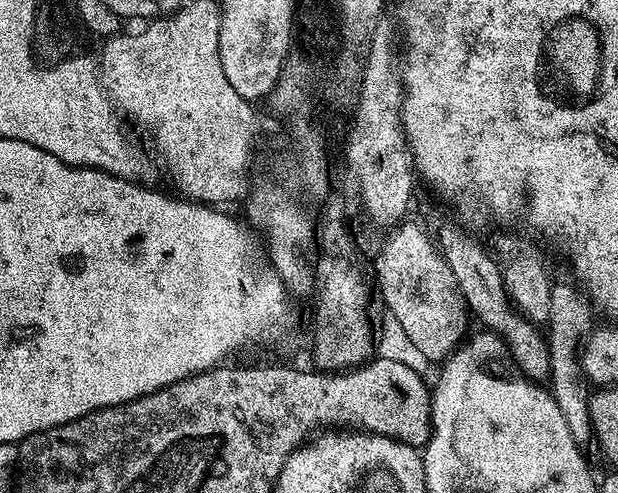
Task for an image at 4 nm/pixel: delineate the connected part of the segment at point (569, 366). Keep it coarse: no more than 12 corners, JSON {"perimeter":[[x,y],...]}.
{"perimeter":[[576,285],[552,287],[551,393],[578,444],[590,440],[591,390],[579,347],[595,310]]}

